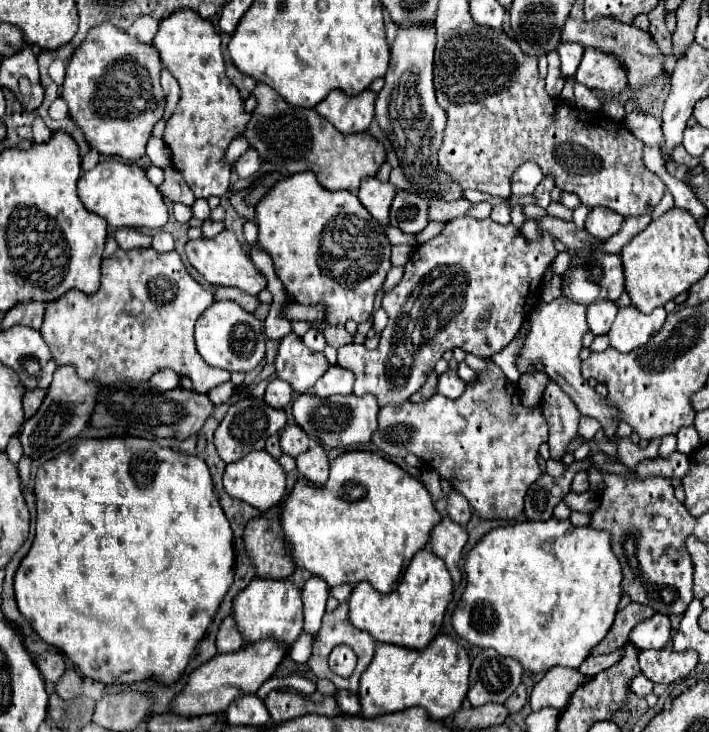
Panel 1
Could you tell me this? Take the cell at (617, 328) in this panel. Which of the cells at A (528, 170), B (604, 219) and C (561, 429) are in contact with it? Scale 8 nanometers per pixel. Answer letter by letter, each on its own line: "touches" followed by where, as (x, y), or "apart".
A: apart
B: apart
C: apart

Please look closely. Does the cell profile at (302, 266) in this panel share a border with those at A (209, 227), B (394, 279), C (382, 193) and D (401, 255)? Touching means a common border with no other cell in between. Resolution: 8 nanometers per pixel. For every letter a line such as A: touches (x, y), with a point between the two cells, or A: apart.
A: apart
B: touches (385, 277)
C: touches (368, 211)
D: touches (390, 256)

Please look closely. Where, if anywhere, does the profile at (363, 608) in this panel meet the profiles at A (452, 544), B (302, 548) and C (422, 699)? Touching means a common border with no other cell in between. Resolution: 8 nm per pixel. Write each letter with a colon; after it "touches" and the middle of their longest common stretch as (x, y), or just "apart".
A: touches (444, 564)
B: touches (399, 580)
C: touches (408, 647)

